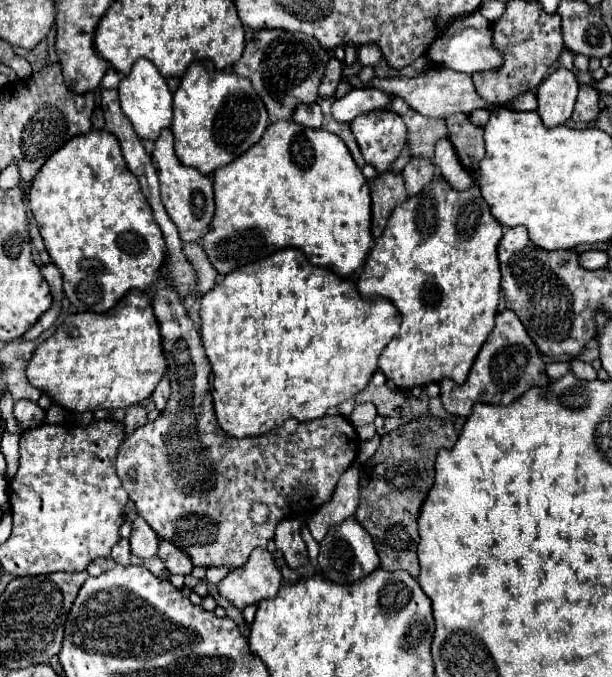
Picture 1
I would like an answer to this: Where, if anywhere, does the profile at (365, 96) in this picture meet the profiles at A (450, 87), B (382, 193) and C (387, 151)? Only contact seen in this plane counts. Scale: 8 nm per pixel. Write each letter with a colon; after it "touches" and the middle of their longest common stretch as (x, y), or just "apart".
A: touches (377, 88)
B: apart
C: touches (368, 111)

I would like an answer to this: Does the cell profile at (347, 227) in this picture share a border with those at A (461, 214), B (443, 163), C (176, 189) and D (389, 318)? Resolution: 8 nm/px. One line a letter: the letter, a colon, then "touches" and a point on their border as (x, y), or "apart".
A: touches (366, 256)
B: apart
C: touches (214, 210)
D: touches (305, 258)

